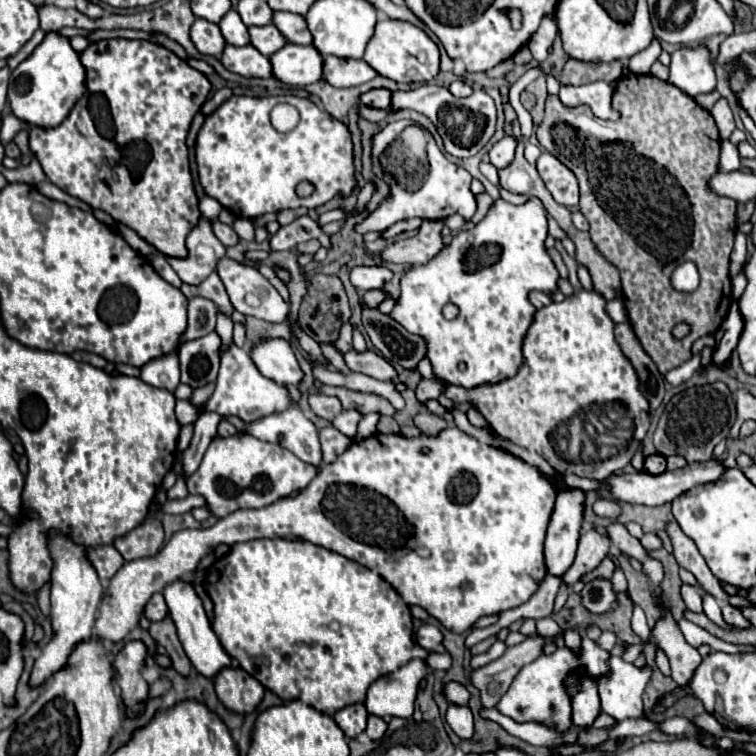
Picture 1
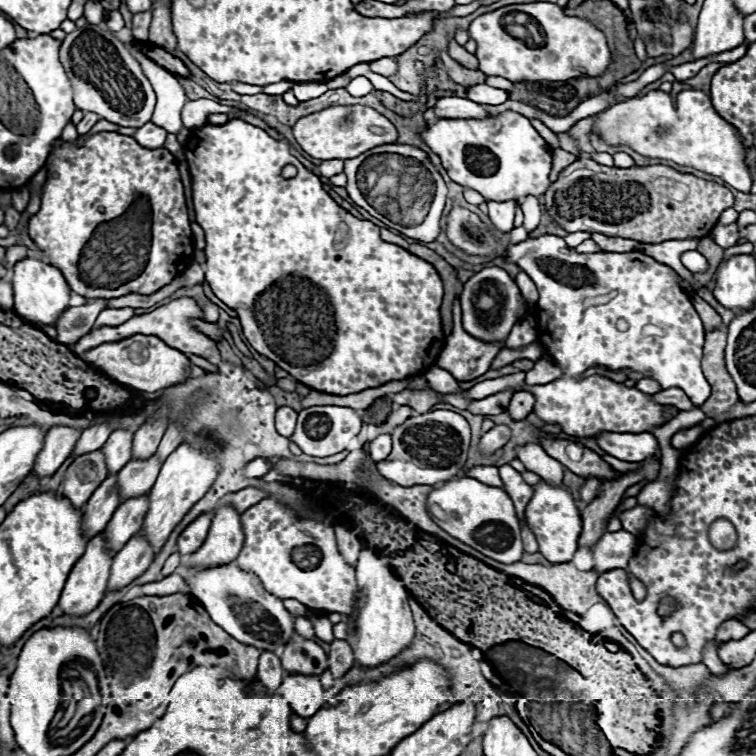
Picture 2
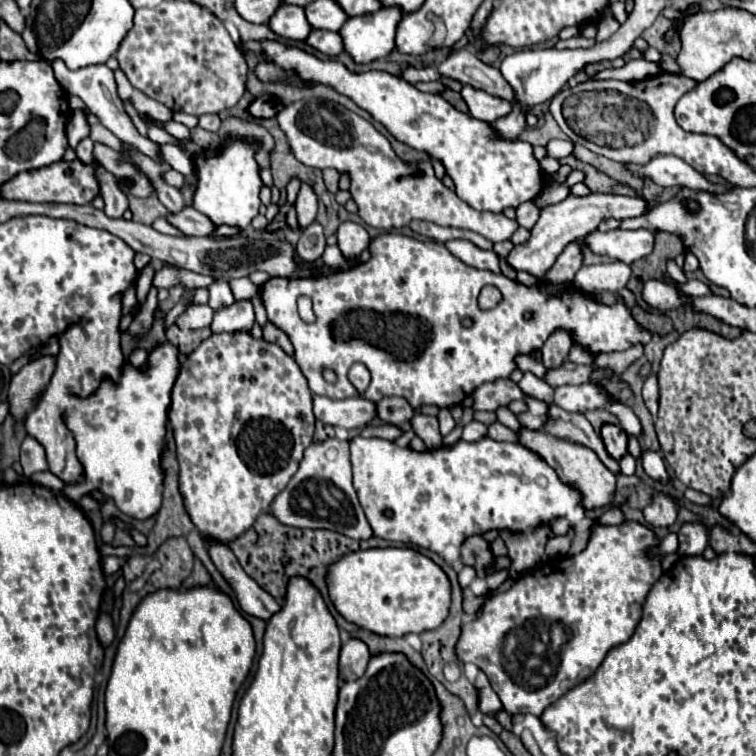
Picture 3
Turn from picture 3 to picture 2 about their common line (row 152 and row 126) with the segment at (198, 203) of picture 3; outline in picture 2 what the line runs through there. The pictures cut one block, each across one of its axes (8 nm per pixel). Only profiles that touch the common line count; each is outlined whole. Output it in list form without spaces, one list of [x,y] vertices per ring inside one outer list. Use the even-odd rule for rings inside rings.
[[[232,118],[222,126],[204,124],[200,128],[192,128],[190,136],[184,144],[184,154],[188,160],[188,168],[192,174],[192,202],[196,212],[196,222],[206,232],[206,280],[212,286],[212,292],[230,308],[238,312],[238,318],[244,328],[244,336],[248,338],[250,346],[260,352],[262,356],[270,358],[276,366],[284,368],[288,374],[298,378],[298,382],[306,384],[308,388],[326,392],[326,394],[358,394],[368,388],[378,388],[392,380],[404,380],[408,376],[420,374],[434,364],[438,358],[446,336],[442,334],[442,320],[440,320],[440,304],[442,304],[442,280],[434,266],[408,250],[384,242],[380,238],[378,226],[368,220],[358,220],[342,206],[338,206],[322,188],[322,182],[316,174],[308,172],[292,154],[290,146],[282,140],[270,138],[262,128],[256,128],[240,118]],[[284,166],[296,166],[298,174],[294,178],[282,178]]]

